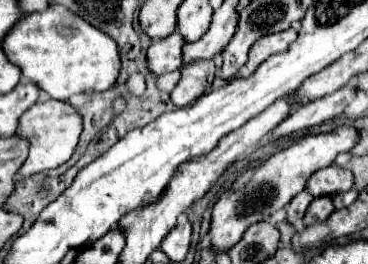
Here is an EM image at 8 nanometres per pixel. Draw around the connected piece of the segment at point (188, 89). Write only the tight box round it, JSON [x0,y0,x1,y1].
[170,59,216,107]

